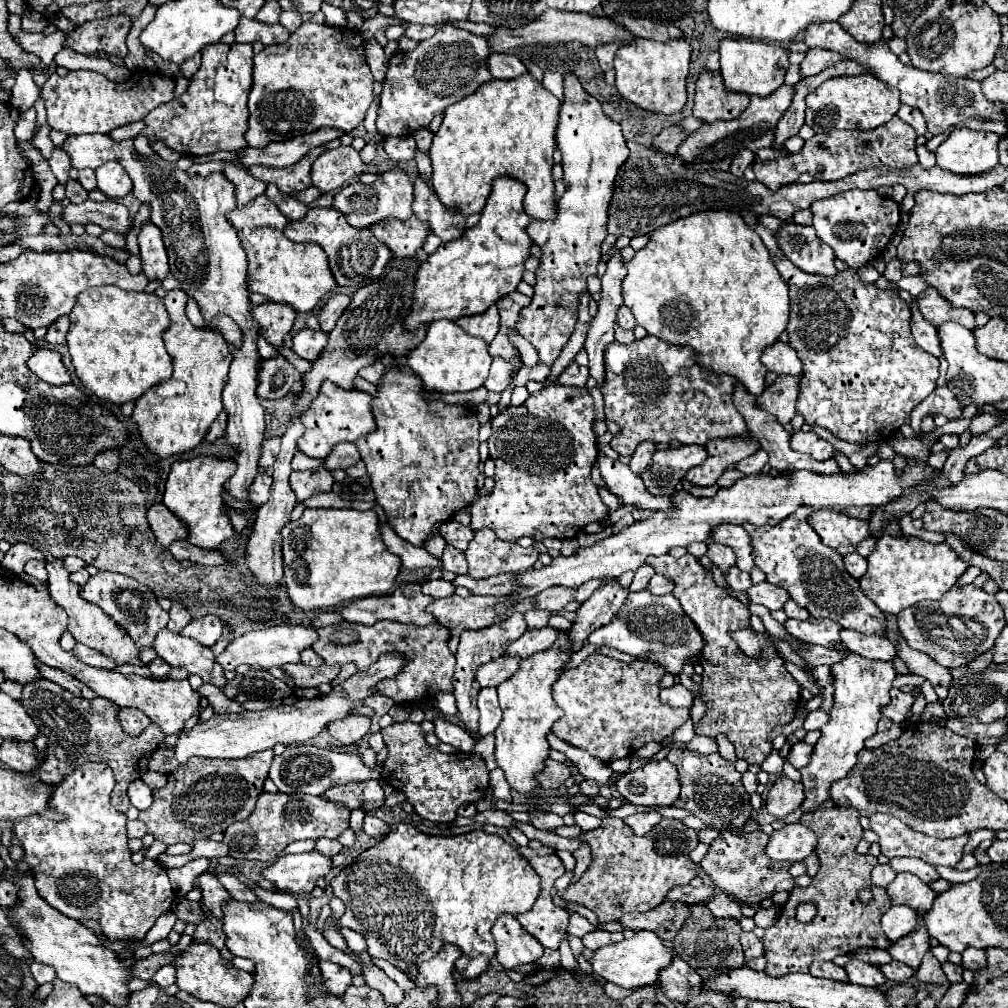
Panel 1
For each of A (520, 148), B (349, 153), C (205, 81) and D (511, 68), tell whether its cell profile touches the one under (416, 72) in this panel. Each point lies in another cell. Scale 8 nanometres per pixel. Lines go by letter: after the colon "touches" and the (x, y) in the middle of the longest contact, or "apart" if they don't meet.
A: touches (466, 95)
B: apart
C: apart
D: touches (487, 65)

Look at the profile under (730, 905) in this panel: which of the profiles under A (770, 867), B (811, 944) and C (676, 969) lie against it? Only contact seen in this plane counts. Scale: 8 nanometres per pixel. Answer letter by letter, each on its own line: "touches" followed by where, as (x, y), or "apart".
A: touches (729, 894)
B: apart
C: apart

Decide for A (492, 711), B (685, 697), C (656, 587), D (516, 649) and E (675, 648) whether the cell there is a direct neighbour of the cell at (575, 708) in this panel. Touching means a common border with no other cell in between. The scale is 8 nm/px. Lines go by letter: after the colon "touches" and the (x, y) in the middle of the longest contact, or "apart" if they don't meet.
A: apart
B: touches (669, 705)
C: apart
D: apart
E: touches (655, 663)

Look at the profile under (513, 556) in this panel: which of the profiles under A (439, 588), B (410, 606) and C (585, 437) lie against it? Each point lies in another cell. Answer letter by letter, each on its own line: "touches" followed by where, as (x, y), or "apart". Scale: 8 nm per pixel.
A: apart
B: apart
C: touches (496, 535)

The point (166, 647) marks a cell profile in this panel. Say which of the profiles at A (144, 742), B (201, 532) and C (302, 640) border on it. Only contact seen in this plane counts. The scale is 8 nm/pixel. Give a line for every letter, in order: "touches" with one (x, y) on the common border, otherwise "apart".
A: apart
B: apart
C: touches (219, 664)

